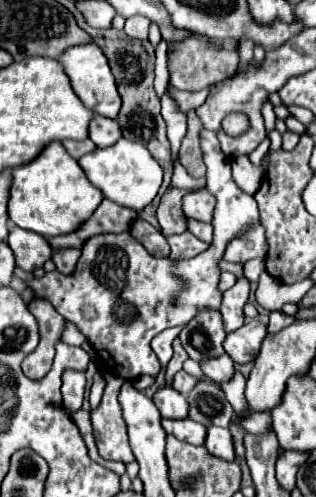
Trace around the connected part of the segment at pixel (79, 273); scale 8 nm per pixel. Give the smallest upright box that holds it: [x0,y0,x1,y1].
[30,129,258,381]

